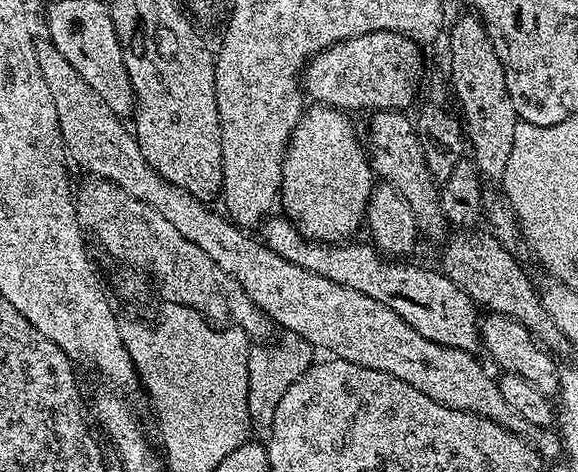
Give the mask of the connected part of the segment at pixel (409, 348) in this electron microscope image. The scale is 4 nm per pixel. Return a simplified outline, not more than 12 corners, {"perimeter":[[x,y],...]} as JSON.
{"perimeter":[[49,37],[34,55],[69,161],[150,206],[286,332],[445,406],[471,351],[276,256],[162,178]]}

